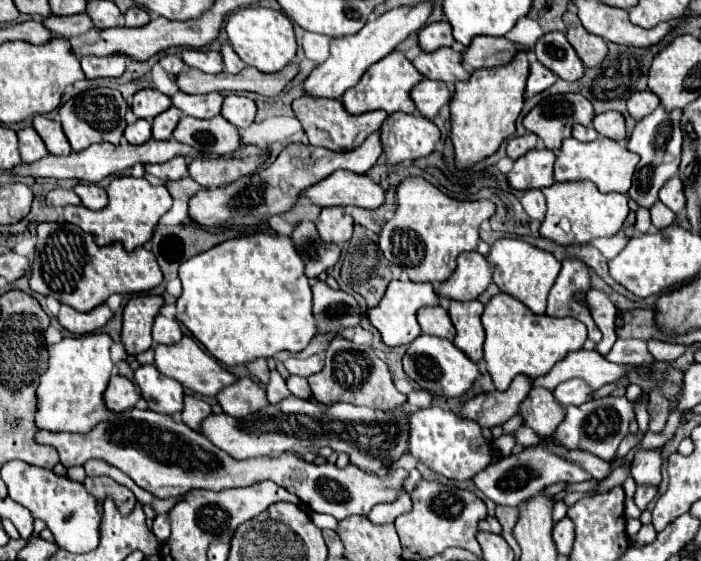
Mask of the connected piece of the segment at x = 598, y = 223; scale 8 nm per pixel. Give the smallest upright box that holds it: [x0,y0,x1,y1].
[541,182,629,244]

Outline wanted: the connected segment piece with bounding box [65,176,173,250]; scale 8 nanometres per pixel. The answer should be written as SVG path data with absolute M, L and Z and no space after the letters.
M115 176L107 186L109 204L101 210L89 210L85 206L65 206L65 220L77 224L81 230L95 234L97 244L111 244L115 240L123 242L125 250L135 250L143 246L153 236L153 228L159 218L171 208L171 194L161 182L153 182L147 178L133 176Z

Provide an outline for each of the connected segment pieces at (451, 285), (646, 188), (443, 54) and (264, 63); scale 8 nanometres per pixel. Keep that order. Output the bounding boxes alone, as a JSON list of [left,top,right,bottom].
[[439,252,493,300],[627,104,683,208],[413,48,471,84],[225,6,295,72]]

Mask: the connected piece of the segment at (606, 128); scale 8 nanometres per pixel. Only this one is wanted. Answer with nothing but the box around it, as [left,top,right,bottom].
[593,112,627,142]

